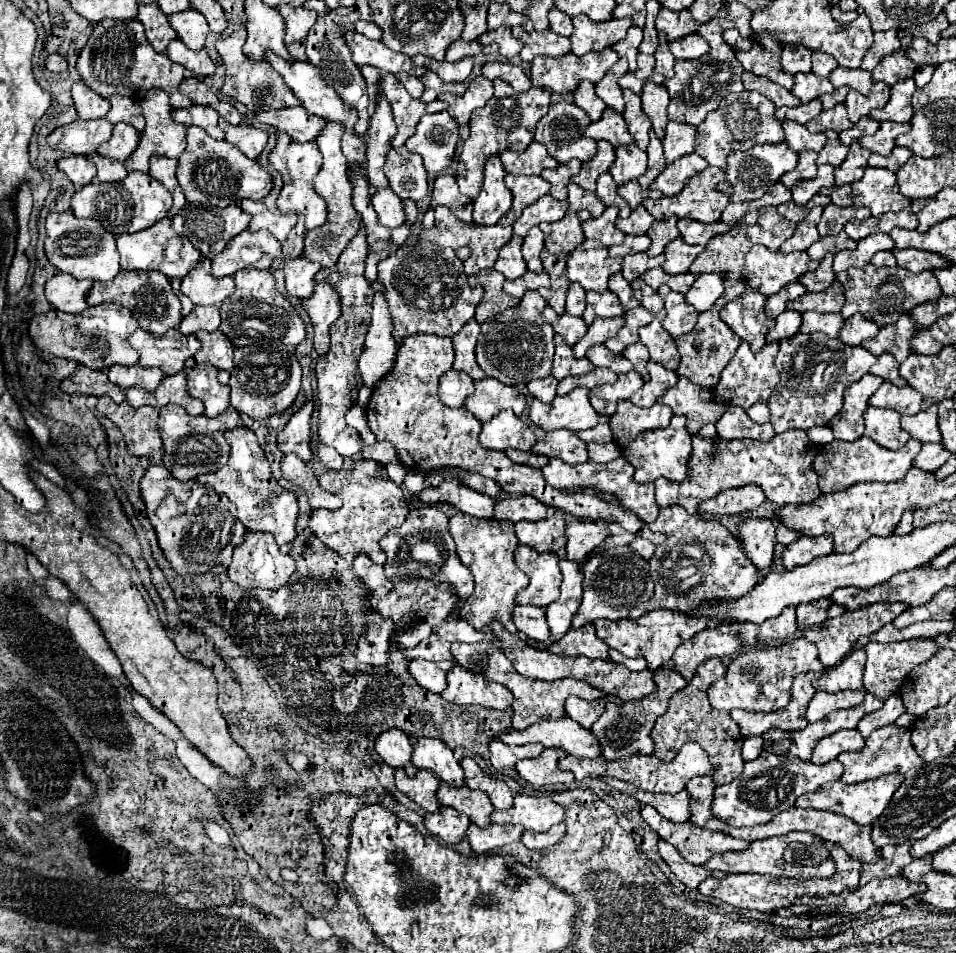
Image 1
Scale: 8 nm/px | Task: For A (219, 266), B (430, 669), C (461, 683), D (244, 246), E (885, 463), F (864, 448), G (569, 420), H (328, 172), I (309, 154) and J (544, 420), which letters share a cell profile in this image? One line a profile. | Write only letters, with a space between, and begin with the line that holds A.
A D
B
C
E F
G J
H
I

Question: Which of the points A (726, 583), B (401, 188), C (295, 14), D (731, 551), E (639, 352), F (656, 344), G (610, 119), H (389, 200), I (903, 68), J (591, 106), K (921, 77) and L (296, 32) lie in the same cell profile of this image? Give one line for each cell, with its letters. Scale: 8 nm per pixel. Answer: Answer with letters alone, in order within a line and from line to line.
A D
B
C L
E
F
G
H
I
J
K

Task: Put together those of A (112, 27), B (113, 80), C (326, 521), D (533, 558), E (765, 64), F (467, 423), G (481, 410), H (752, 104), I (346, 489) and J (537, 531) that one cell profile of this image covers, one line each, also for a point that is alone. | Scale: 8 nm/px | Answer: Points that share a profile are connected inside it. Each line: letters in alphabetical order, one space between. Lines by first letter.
A B
C I
D
E
F
G
H
J

